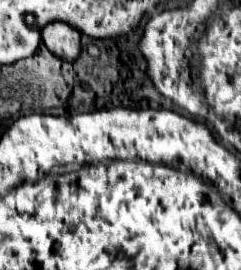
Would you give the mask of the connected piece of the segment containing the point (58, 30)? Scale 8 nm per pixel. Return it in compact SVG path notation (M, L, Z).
M51 22L43 30L43 42L57 58L73 62L81 54L81 34L65 22Z

